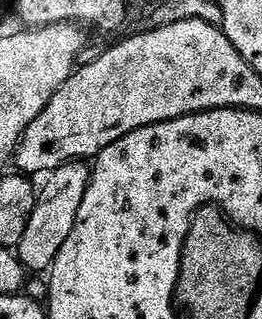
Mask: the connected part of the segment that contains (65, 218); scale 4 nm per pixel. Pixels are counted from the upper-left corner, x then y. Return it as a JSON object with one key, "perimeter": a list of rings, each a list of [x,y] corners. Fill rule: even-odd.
{"perimeter":[[[82,160],[69,161],[66,165],[52,169],[46,174],[47,181],[38,190],[35,206],[29,215],[29,223],[25,227],[25,235],[21,235],[17,246],[17,256],[24,270],[46,274],[57,259],[61,247],[65,247],[65,239],[73,231],[77,223],[77,211],[81,207],[81,199],[85,199],[85,191],[91,182],[91,169]]]}

